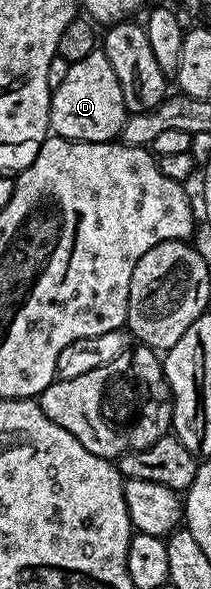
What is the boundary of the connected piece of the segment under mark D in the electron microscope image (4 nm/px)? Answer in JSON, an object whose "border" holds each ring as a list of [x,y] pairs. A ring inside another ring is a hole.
{"border":[[[98,50],[79,58],[69,65],[63,82],[52,89],[49,98],[49,126],[56,135],[68,140],[86,140],[88,144],[113,142],[120,137],[127,119],[123,90],[119,90],[119,78],[111,70],[104,51]]]}

